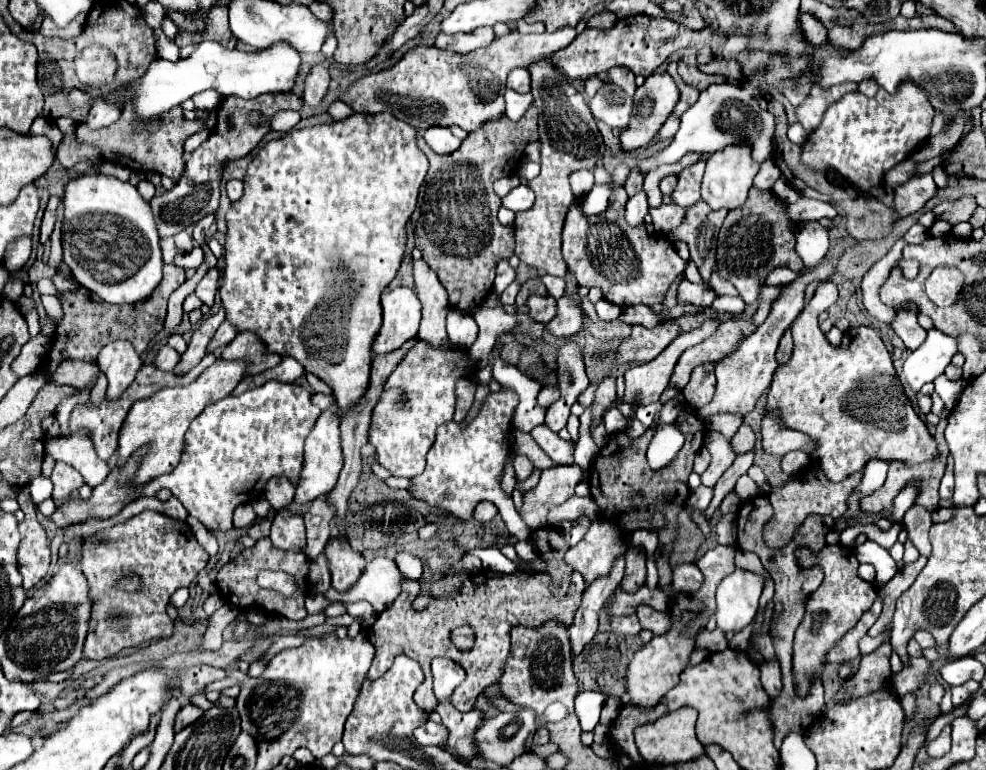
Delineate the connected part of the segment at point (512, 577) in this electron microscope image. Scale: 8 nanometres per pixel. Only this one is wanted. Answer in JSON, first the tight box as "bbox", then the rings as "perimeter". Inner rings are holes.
{"bbox":[367,570,585,712],"perimeter":[[[481,570],[479,574],[471,576],[463,582],[461,592],[457,592],[451,600],[431,598],[429,606],[423,612],[415,612],[411,608],[413,598],[419,592],[419,584],[415,580],[403,578],[403,590],[395,598],[395,602],[379,614],[379,622],[375,622],[369,630],[369,640],[375,646],[375,660],[369,668],[367,678],[379,678],[383,676],[389,666],[393,664],[395,656],[407,654],[415,658],[425,674],[423,686],[419,686],[414,693],[414,701],[425,712],[433,712],[437,708],[437,698],[433,692],[433,677],[430,669],[431,658],[445,656],[453,658],[457,664],[463,666],[467,672],[465,682],[453,692],[453,706],[461,712],[469,712],[473,708],[473,702],[483,692],[485,686],[495,684],[501,674],[503,666],[509,654],[509,632],[513,626],[539,626],[549,618],[559,618],[563,624],[573,622],[573,614],[581,604],[581,594],[585,590],[585,580],[577,570],[571,574],[571,586],[565,596],[555,596],[551,592],[551,576],[547,572],[515,572],[515,574],[497,574],[489,570]],[[455,626],[471,626],[475,630],[475,646],[467,652],[457,650],[449,634]]]}

